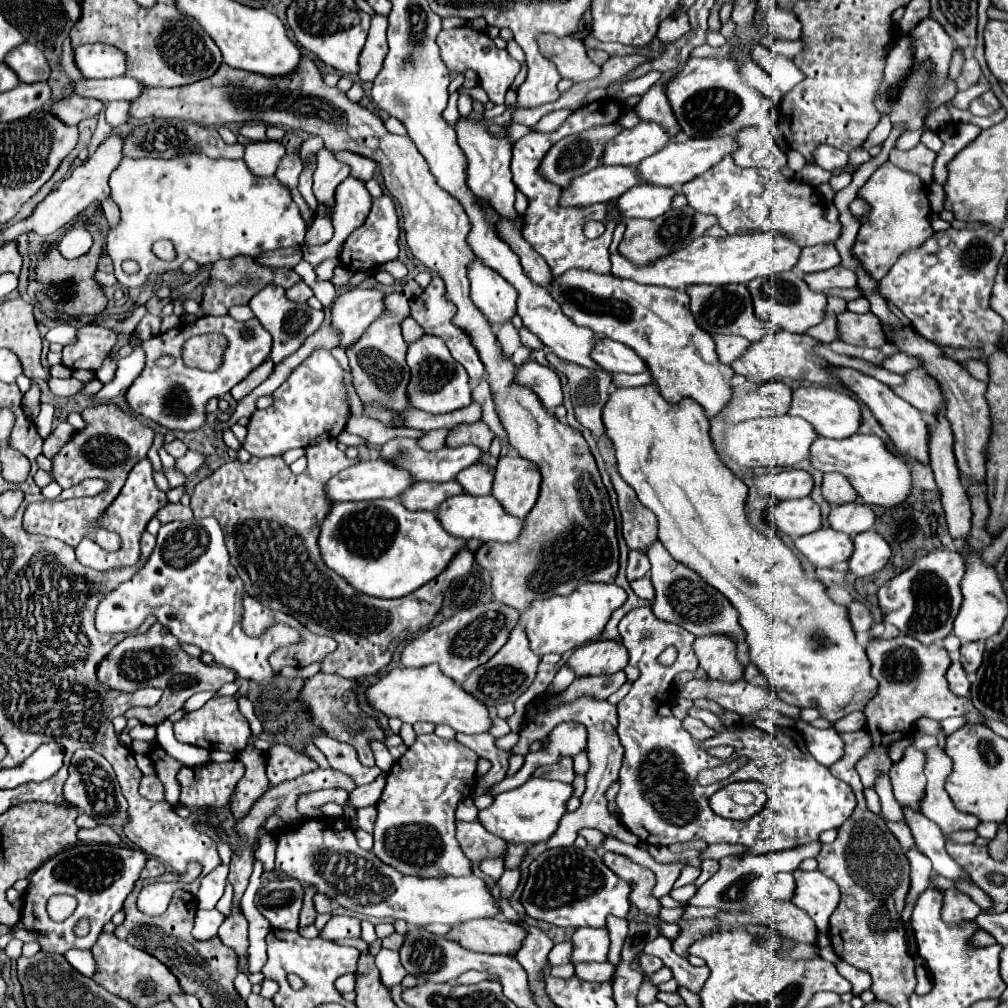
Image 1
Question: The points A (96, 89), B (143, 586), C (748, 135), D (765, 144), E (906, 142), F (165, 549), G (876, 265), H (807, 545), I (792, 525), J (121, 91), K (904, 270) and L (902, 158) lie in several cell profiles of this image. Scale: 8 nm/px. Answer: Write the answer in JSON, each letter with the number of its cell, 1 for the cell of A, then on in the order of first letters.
{"A":1,"B":2,"C":3,"D":3,"E":4,"F":2,"G":5,"H":6,"I":7,"J":1,"K":8,"L":9}

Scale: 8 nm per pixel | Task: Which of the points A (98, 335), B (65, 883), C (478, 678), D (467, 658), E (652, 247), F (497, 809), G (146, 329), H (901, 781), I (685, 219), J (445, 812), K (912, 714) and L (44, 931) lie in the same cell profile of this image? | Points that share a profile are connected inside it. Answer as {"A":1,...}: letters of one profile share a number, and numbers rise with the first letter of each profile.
{"A":1,"B":2,"C":3,"D":4,"E":5,"F":6,"G":7,"H":8,"I":5,"J":9,"K":10,"L":2}

